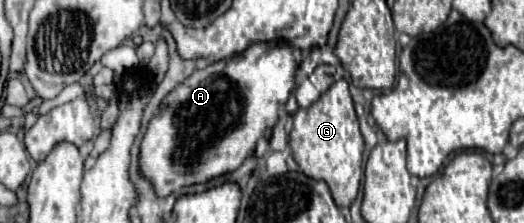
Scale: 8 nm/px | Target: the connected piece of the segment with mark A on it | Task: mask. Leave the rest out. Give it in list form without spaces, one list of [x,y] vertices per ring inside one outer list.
[[[252,43],[242,55],[234,55],[194,71],[186,81],[166,95],[158,113],[150,119],[140,143],[140,175],[152,183],[158,197],[168,197],[176,189],[208,183],[210,179],[236,171],[242,161],[254,153],[258,139],[264,137],[264,131],[276,125],[278,107],[284,107],[294,87],[294,73],[294,49],[282,43]]]

